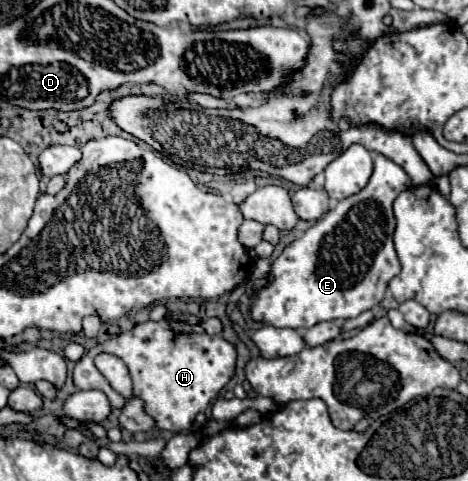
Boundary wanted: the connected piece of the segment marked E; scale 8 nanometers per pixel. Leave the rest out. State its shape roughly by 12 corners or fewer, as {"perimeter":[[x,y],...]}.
{"perimeter":[[384,155],[272,261],[252,317],[310,329],[358,317],[400,273]]}

